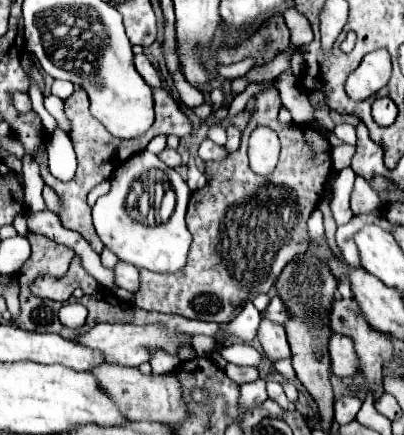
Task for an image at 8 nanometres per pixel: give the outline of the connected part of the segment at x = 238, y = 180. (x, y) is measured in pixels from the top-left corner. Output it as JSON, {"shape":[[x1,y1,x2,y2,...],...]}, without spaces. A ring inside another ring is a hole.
{"shape":[[268,83,268,89,256,95,256,111,242,133,240,151,228,155,222,163,206,163,206,175,212,179,206,183,204,189,198,189,190,197,186,223,188,231,192,233,192,247,188,253,186,265,178,273,146,273,140,269,140,287,134,293,134,305,146,311,160,311,182,315,186,319,200,319,200,321,214,321,214,323,228,323,232,321,236,307,240,307,248,297,254,293,268,293,278,279,280,271,298,255,302,249,308,247,306,235,306,221,314,211,316,203,324,193,324,183,332,169,330,163,330,143,312,127,300,125,280,125,278,111,280,111,280,97,274,83],[266,125,274,129,280,137,282,151,280,163,270,177,258,177,248,167,248,135,258,127]]}

